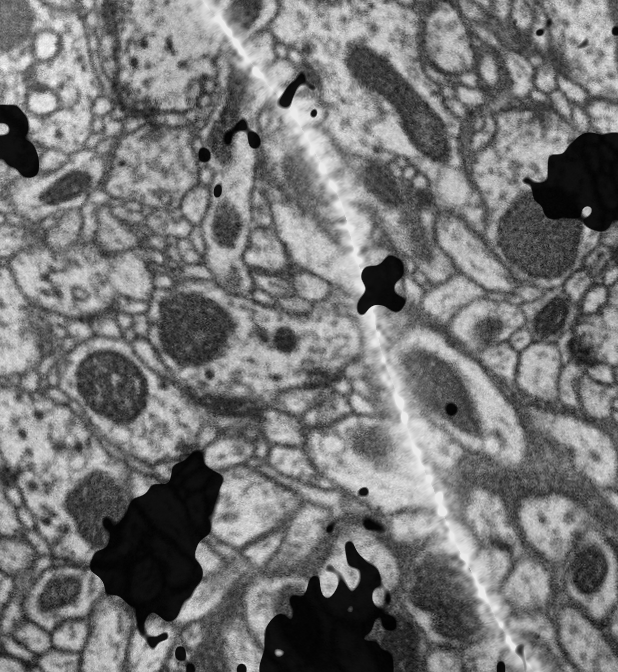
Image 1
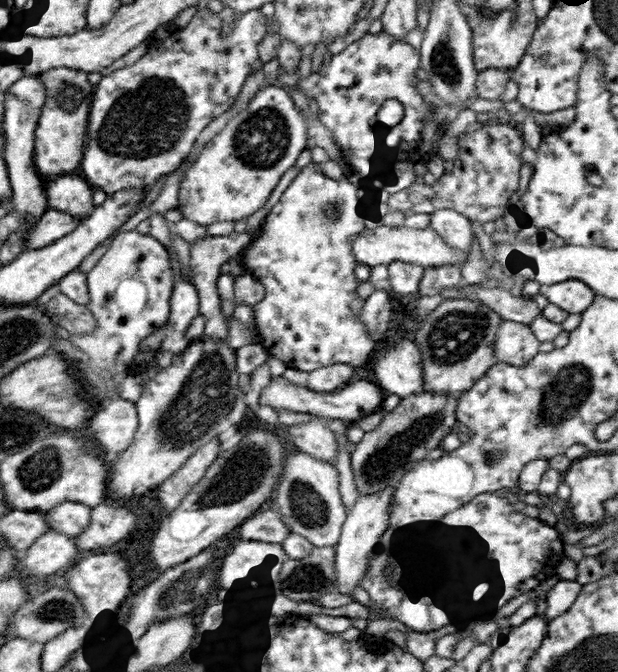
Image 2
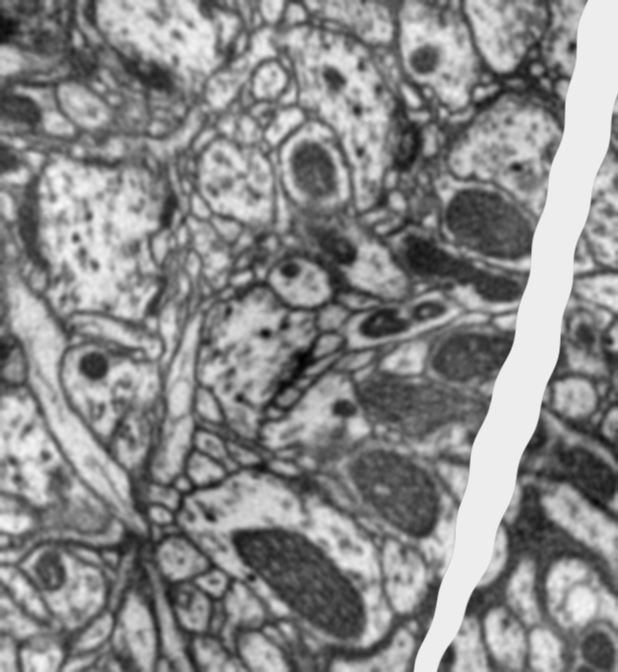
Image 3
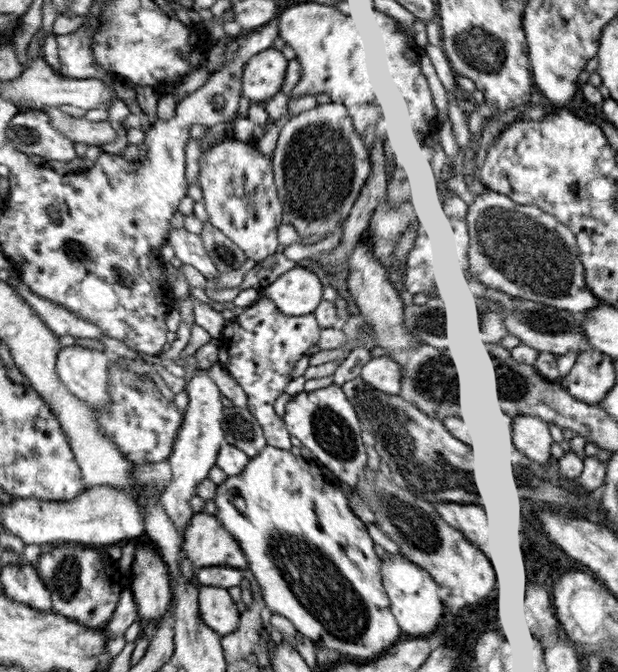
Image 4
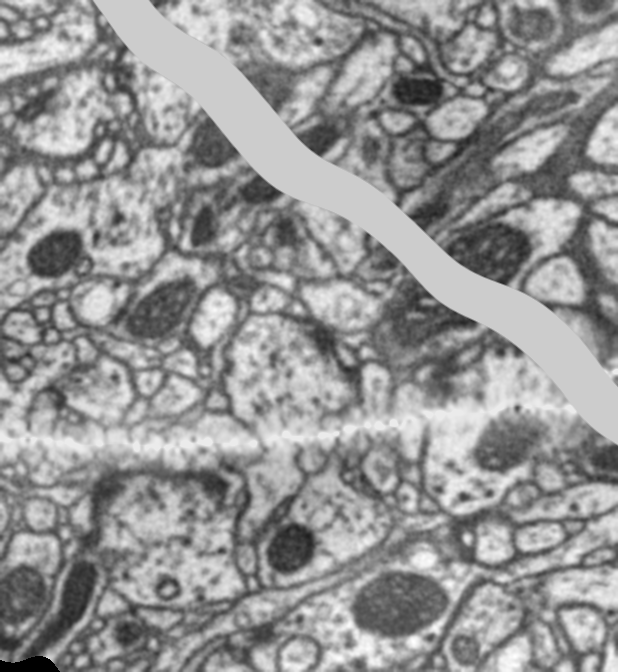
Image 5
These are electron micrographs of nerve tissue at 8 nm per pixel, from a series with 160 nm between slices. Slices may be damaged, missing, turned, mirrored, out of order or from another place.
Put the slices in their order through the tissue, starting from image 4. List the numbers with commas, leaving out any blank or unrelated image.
4, 3, 5, 2, 1

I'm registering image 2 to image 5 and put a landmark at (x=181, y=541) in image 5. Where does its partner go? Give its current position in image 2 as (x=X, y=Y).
(x=367, y=112)

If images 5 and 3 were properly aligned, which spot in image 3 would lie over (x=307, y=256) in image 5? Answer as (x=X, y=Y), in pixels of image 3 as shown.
(x=384, y=340)

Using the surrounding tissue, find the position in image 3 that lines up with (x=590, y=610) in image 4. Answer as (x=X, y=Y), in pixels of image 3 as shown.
(x=586, y=612)

